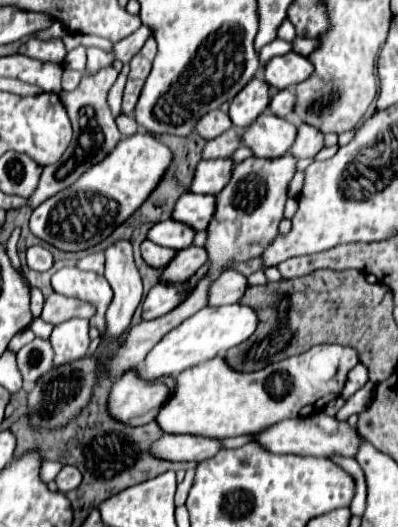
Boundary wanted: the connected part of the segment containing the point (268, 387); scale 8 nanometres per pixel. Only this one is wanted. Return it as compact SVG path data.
M342 345L312 347L302 355L282 359L278 363L272 363L252 373L230 371L230 367L226 367L226 361L222 357L214 357L206 363L200 363L196 367L182 371L176 377L176 385L168 401L162 405L162 409L156 415L156 423L164 433L176 433L176 435L190 433L190 435L200 435L208 439L250 435L250 431L260 431L262 427L270 427L270 423L278 423L282 419L292 419L292 417L306 417L306 415L312 415L314 411L322 411L324 405L340 397L340 391L346 383L346 375L356 365L358 365L358 353Z

